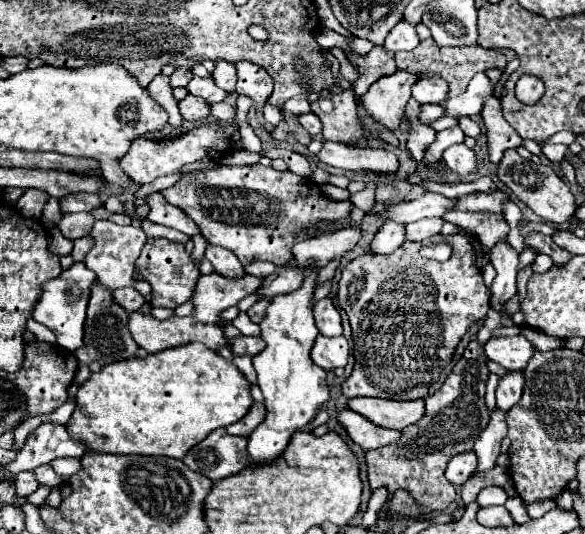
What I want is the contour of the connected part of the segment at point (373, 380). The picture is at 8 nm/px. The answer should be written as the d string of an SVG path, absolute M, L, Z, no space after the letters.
M454 233L454 235L448 235L448 237L442 237L438 235L436 241L432 243L448 243L452 247L452 257L444 263L440 261L434 261L434 259L424 259L420 257L420 247L418 245L412 245L410 241L402 243L400 249L396 249L396 253L392 253L392 257L376 257L376 253L366 253L362 257L356 257L354 261L350 261L346 265L346 269L342 271L342 279L340 279L340 287L338 287L338 305L348 313L348 319L350 319L350 325L352 325L352 331L354 331L354 357L356 357L356 363L354 363L354 369L350 373L350 377L342 383L342 393L344 397L352 399L352 397L382 397L382 399L398 399L398 401L414 401L414 399L426 399L428 397L428 389L430 385L434 383L434 377L436 373L440 373L452 359L460 339L464 337L464 333L470 329L472 323L478 323L480 319L486 317L490 305L488 305L488 289L484 285L484 279L482 279L482 273L480 269L476 267L476 251L474 251L474 245L472 245L472 239L466 235L466 233Z

